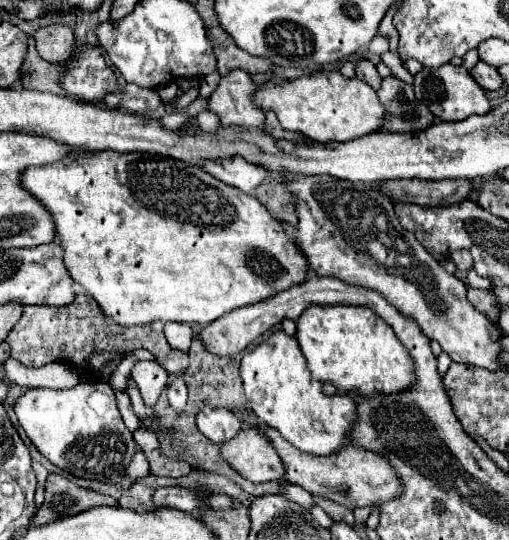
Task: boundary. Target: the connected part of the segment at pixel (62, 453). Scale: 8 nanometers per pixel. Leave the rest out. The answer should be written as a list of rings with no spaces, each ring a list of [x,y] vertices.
[[[78,383],[72,389],[28,389],[14,403],[14,413],[18,417],[18,423],[26,431],[28,439],[36,445],[36,449],[52,465],[76,477],[116,483],[126,475],[124,471],[132,455],[136,453],[136,443],[122,421],[122,415],[116,407],[116,395],[108,383]]]

